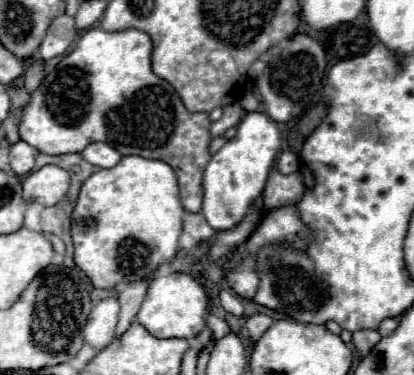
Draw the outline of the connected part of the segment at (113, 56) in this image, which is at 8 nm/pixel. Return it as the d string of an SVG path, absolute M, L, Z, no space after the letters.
M92 27L92 29L84 31L84 33L80 35L78 43L76 43L74 51L68 53L68 55L56 65L56 69L50 71L50 73L42 79L42 83L40 83L40 87L38 87L36 91L32 91L30 103L24 105L24 109L22 109L20 127L18 127L20 139L26 141L26 143L30 143L32 147L36 147L40 153L46 153L46 155L80 153L88 143L104 141L104 143L112 145L116 151L120 151L122 155L140 155L140 157L146 157L146 159L160 159L160 161L168 163L168 165L176 171L176 179L178 179L178 185L180 185L180 199L182 199L184 209L190 211L190 213L198 213L200 207L202 207L202 173L204 173L204 169L206 169L206 165L208 165L208 161L210 161L210 157L212 157L210 151L208 151L210 141L212 141L212 135L210 135L210 119L208 119L206 113L190 113L190 111L184 107L184 103L180 101L180 97L178 97L178 93L174 91L174 87L172 87L168 81L164 81L164 79L160 79L158 75L152 73L152 69L150 69L150 47L152 47L150 37L148 37L144 31L140 31L140 29L124 29L124 31L110 33L110 31L104 31L104 29L100 29L100 27Z

